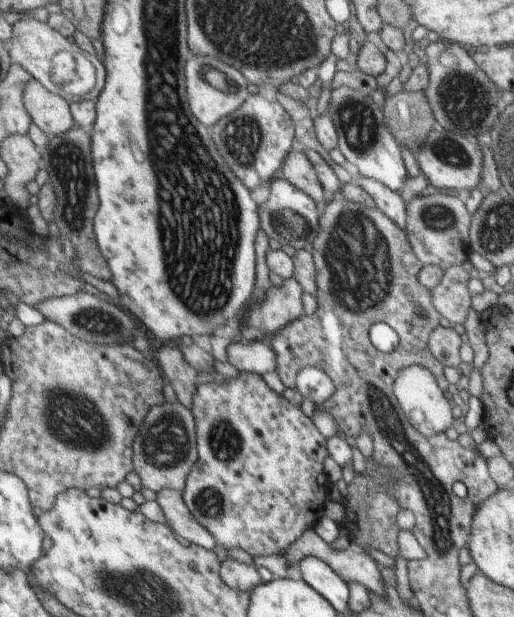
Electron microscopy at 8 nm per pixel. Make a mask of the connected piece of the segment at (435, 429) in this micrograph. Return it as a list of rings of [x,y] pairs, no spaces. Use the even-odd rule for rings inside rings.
[[[409,366],[402,369],[395,382],[393,382],[393,396],[403,415],[407,418],[409,425],[421,436],[425,438],[433,437],[444,433],[451,427],[452,416],[448,400],[443,396],[443,392],[437,387],[431,372],[423,366]]]

